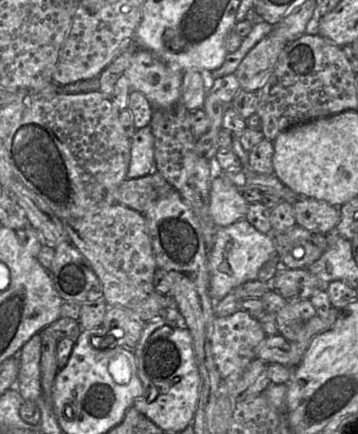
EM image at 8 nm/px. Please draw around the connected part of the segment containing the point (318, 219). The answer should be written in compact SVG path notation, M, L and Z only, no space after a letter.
M299 198L293 204L293 210L297 226L323 235L336 232L340 220L338 207L312 198Z

